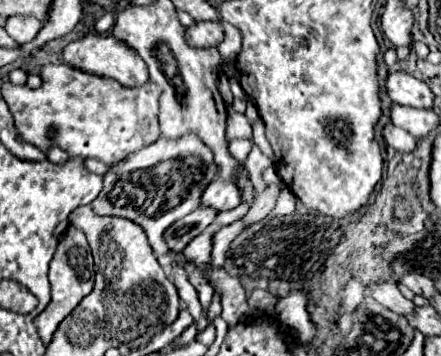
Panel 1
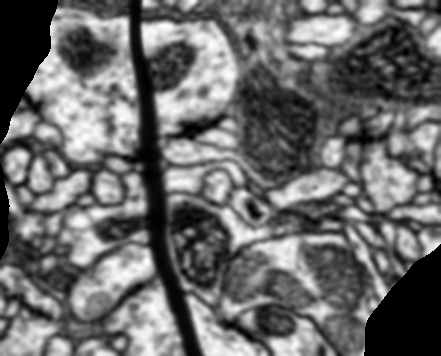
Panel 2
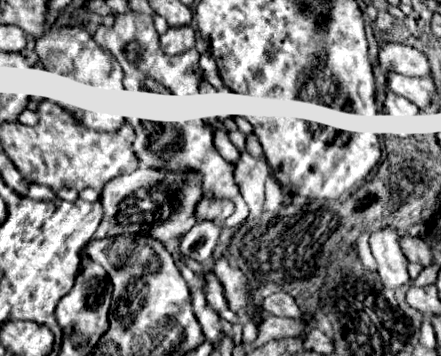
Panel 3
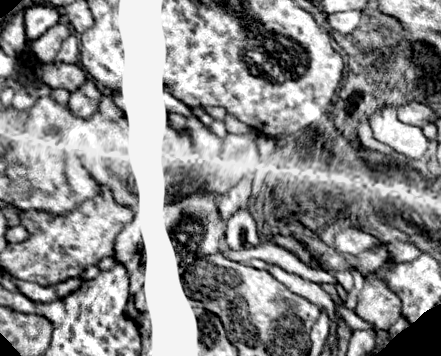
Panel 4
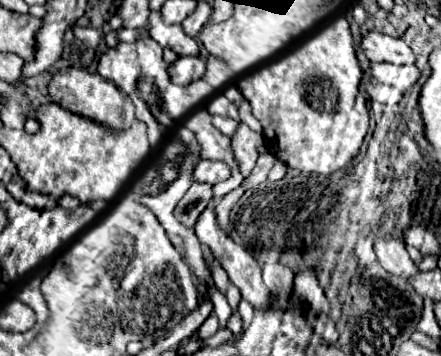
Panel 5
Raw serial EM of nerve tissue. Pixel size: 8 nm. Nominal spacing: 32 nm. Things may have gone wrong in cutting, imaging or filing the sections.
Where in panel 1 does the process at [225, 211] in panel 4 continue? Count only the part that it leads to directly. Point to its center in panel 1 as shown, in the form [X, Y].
[221, 196]

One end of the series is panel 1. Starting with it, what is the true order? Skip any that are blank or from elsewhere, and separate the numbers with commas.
1, 5, 2, 3, 4

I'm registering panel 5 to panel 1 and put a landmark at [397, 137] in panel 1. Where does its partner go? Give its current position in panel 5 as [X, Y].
[379, 91]

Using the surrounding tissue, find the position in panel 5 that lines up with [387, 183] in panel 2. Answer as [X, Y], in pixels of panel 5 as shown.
[265, 346]

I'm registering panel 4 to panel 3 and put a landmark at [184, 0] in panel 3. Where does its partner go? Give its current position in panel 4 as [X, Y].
[66, 61]

